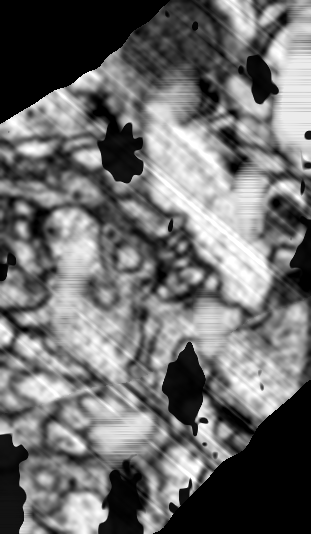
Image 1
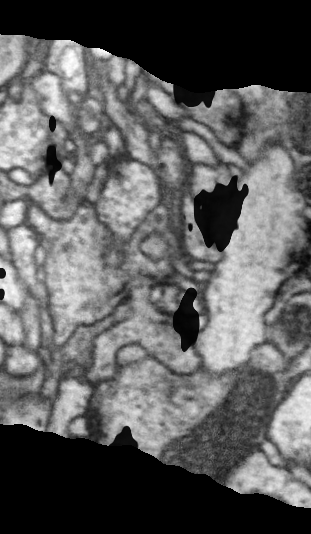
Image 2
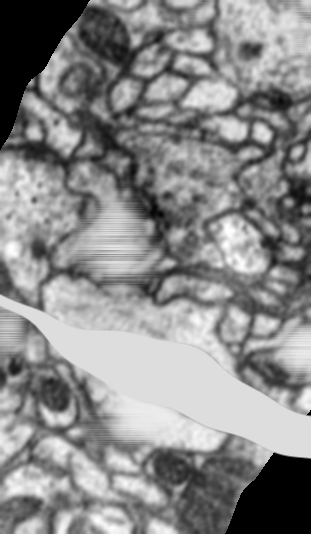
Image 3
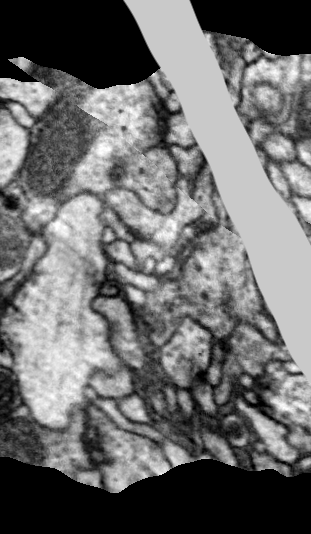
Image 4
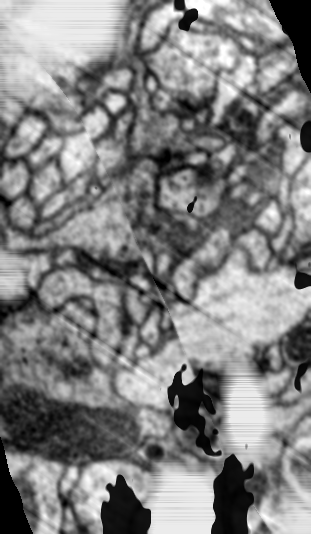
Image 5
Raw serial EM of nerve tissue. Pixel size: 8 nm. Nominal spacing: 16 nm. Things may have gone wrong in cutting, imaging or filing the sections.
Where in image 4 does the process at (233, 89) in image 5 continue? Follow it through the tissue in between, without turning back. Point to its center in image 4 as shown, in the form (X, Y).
(271, 435)

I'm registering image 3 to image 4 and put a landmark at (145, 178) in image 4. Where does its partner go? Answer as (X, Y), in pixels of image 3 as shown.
(56, 221)

